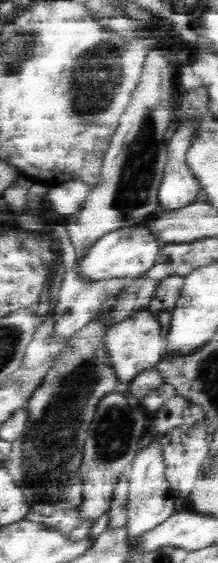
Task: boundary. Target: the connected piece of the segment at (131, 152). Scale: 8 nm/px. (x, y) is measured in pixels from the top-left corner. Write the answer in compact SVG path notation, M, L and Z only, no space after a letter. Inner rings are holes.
M162 20L156 31L152 31L150 52L145 58L139 85L132 94L130 106L122 113L120 126L110 140L110 148L101 166L100 180L92 187L84 206L78 211L77 228L66 228L77 258L82 258L82 254L100 236L126 226L134 227L134 224L144 222L159 212L158 186L162 182L166 164L167 143L164 134L170 126L173 111L170 60L173 59L175 44L179 40L179 36L172 30L174 27L170 25L172 21Z

